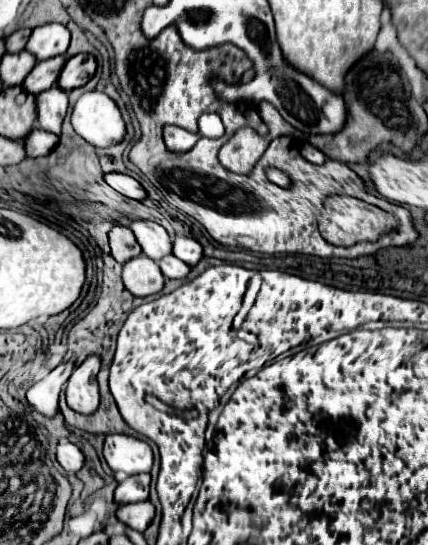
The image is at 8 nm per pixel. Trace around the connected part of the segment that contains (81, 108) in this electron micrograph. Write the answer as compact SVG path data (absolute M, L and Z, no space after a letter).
M98 90L86 92L78 98L70 122L74 130L96 148L118 144L126 132L118 106Z

